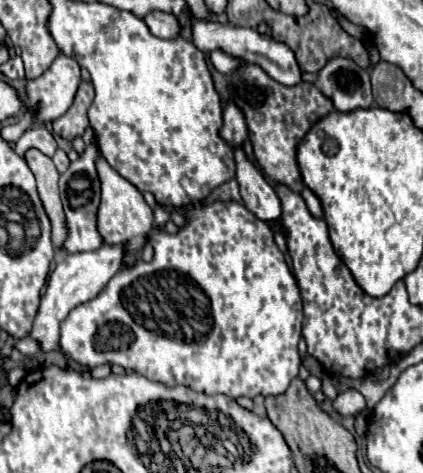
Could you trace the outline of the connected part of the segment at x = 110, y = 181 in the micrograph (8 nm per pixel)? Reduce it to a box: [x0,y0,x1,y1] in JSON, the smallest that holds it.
[96,155,154,265]

